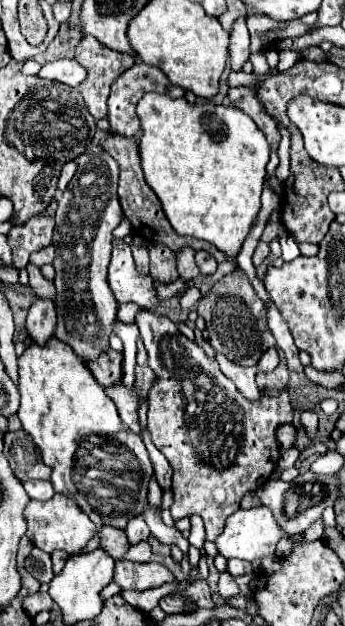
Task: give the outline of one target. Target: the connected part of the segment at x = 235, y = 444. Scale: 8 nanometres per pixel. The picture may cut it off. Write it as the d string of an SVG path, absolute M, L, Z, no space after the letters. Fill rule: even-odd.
M140 310L136 316L136 324L140 328L140 336L148 352L148 366L158 376L158 382L150 390L148 400L148 432L156 448L168 458L174 470L174 504L170 508L170 514L174 520L192 514L202 516L206 536L214 542L218 534L222 534L226 518L240 508L242 496L246 492L258 490L278 466L280 448L276 442L276 428L292 422L294 408L290 406L286 390L280 392L280 396L262 394L258 402L248 402L236 390L230 378L226 378L220 372L218 362L210 360L196 342L190 342L186 336L182 336L170 318L152 314L148 310Z

